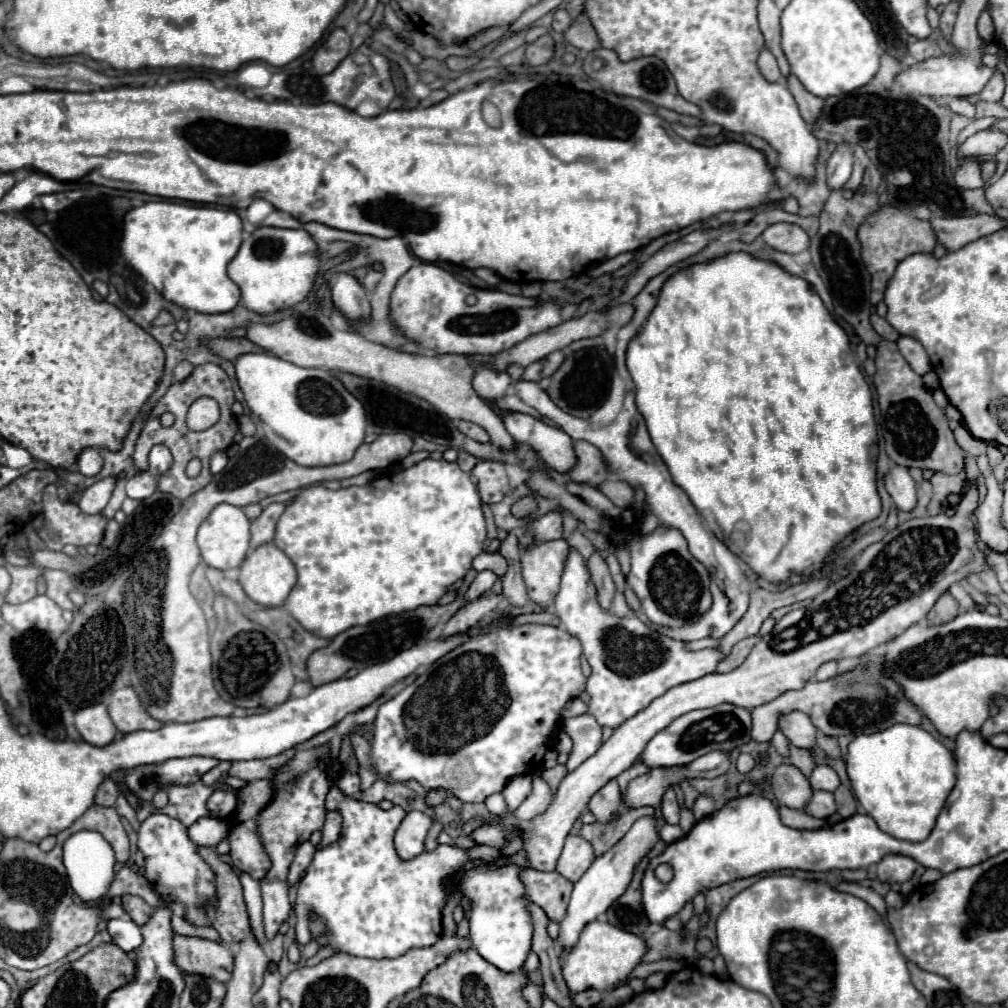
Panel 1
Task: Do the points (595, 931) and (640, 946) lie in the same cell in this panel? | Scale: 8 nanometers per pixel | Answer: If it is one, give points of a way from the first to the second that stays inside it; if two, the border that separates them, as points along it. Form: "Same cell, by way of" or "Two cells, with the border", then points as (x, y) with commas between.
Same cell, by way of (617, 942)

